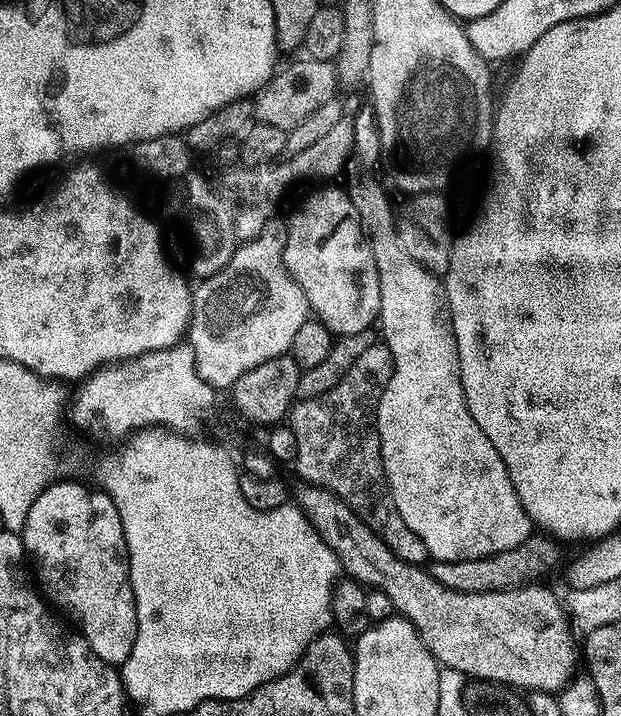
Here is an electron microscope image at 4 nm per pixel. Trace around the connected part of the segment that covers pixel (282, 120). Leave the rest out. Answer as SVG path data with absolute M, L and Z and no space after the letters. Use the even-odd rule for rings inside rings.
M299 58L293 64L288 64L279 69L272 79L255 93L256 117L255 119L266 126L278 126L278 130L288 132L298 122L310 118L318 106L322 106L333 99L335 88L338 88L336 79L336 66L331 60L309 60Z

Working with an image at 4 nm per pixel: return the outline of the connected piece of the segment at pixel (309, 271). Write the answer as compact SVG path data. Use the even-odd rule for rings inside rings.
M324 186L321 192L316 192L313 196L308 196L300 204L300 209L293 214L292 220L287 221L288 237L286 238L286 250L284 251L284 261L288 267L288 272L294 278L294 282L298 282L298 286L302 286L302 294L306 294L306 302L308 303L311 315L315 319L321 320L329 330L333 337L339 338L346 334L358 334L362 330L372 328L377 323L380 314L380 283L378 282L378 266L374 262L374 254L369 237L366 235L366 225L360 221L358 210L354 210L354 202L350 202L347 191L343 187L332 188L336 186Z

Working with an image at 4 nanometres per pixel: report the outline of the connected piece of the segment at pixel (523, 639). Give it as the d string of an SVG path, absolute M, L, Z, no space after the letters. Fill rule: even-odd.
M303 482L297 483L297 485L297 488L294 488L294 503L296 507L302 510L302 514L310 522L310 526L314 526L314 530L320 535L322 542L326 542L326 546L330 546L330 550L338 558L343 575L357 580L359 584L365 585L369 589L386 594L386 598L390 598L393 609L416 627L416 633L420 635L422 642L426 646L426 650L430 650L430 654L435 658L437 664L445 668L458 670L466 678L494 680L497 684L507 684L508 687L517 690L525 690L524 688L528 688L527 691L529 693L550 692L556 694L573 679L574 673L577 671L577 669L575 670L577 633L570 623L570 617L565 605L562 603L561 597L559 600L550 589L543 588L543 583L533 582L524 585L523 588L511 588L510 590L502 590L501 592L483 592L482 594L466 594L458 590L448 589L442 582L438 582L433 578L427 567L419 564L411 564L402 558L398 558L398 554L394 554L394 550L390 550L390 546L386 546L386 542L382 542L382 538L378 538L378 534L374 534L374 530L370 530L370 526L366 526L366 522L362 522L359 514L342 498L338 498L334 493L326 490L322 486L314 486L313 484L305 484Z

